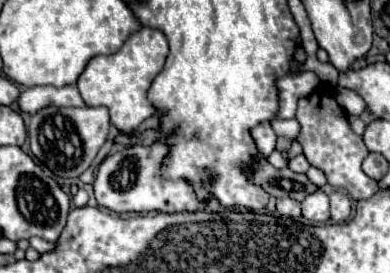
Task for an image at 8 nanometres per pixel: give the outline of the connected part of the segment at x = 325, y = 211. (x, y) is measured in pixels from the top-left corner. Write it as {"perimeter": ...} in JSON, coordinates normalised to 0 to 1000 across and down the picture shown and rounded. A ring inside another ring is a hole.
{"perimeter":[[[828,700],[797,707],[777,729],[777,795],[797,817],[833,817],[844,810],[844,722]]]}

